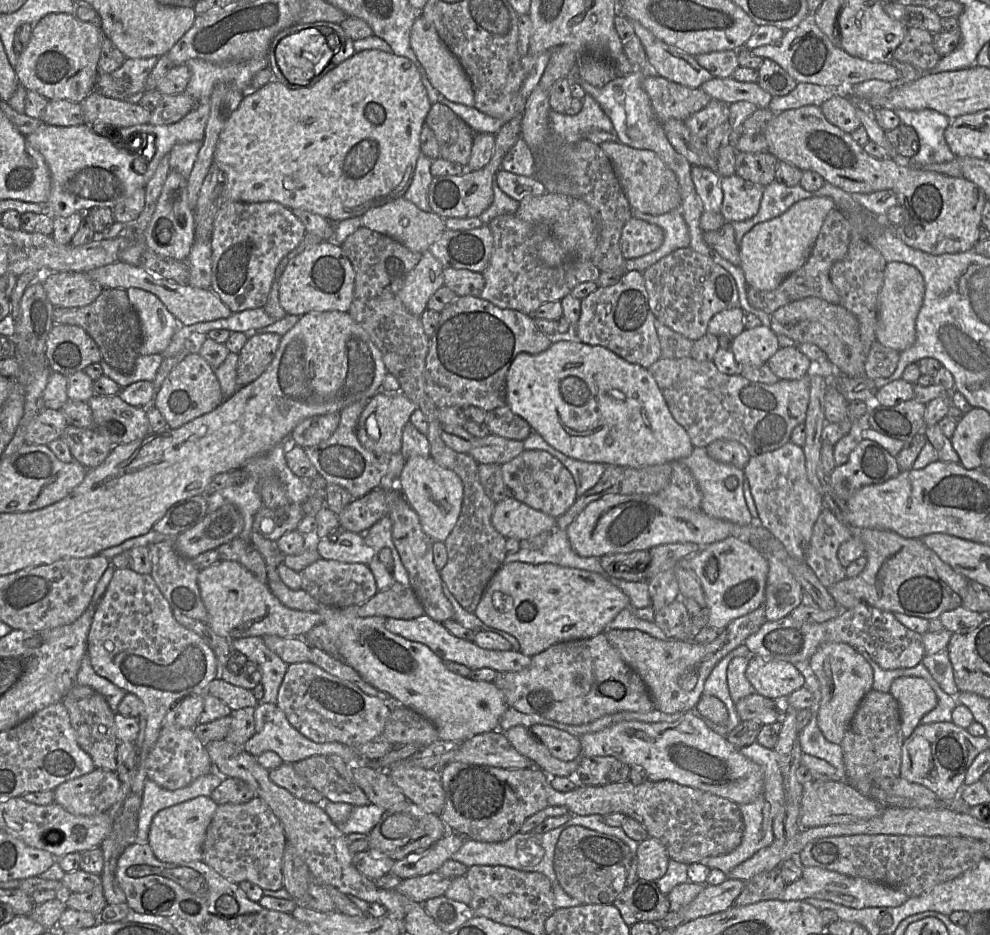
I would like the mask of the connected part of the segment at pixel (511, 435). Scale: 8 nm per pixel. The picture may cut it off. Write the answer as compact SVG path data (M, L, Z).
M507 404L487 412L484 423L490 434L511 440L524 441L532 433L528 422L514 414Z

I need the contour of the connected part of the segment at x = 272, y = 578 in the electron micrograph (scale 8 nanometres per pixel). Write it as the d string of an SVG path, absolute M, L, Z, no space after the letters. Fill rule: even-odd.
M267 566L267 575L269 589L286 607L305 612L317 612L322 606L304 590L288 588L278 575L278 568Z

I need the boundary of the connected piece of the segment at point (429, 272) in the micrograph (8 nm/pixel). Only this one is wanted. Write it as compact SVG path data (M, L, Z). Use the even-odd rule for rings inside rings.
M429 250L422 253L419 263L410 271L399 292L403 305L411 314L420 317L427 309L429 298L444 285L443 270L442 263Z

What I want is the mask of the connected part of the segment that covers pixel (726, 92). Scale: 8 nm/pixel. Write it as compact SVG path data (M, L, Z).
M713 77L700 87L712 99L728 105L738 101L748 101L757 108L767 108L773 96L764 91L757 82L741 82L734 78Z

